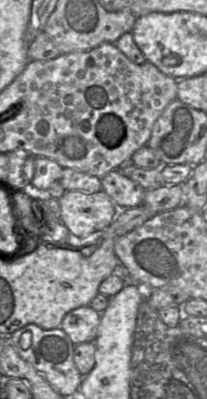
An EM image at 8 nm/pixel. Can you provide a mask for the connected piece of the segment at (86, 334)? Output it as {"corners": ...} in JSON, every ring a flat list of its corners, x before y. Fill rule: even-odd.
{"corners":[[87,305,67,313,60,328,68,335,74,345,78,345,95,341,100,321,101,313]]}

